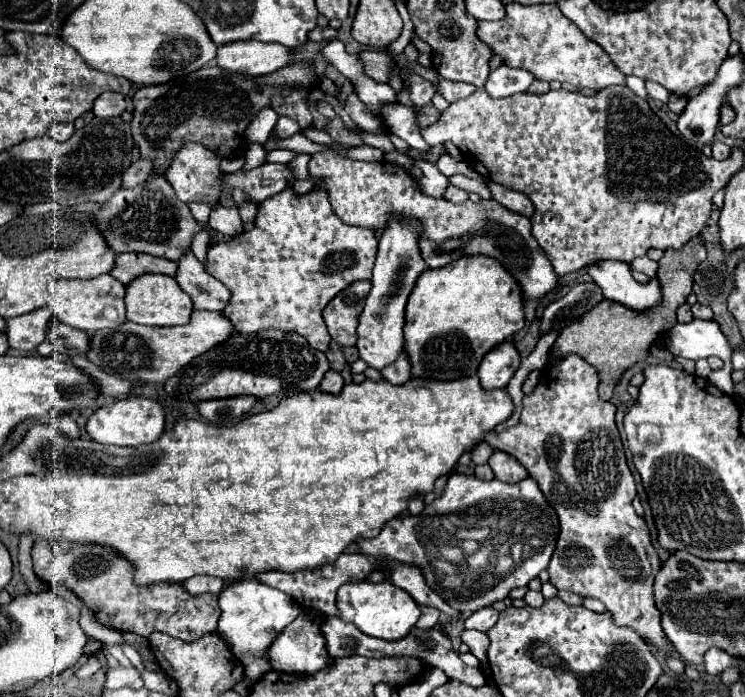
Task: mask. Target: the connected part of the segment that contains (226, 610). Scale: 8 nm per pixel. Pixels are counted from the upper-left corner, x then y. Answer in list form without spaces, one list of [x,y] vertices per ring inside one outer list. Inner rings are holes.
[[[255,577],[235,581],[227,589],[223,589],[219,593],[219,607],[223,611],[217,627],[219,635],[243,663],[245,675],[251,681],[259,681],[261,675],[271,671],[271,665],[265,663],[265,653],[269,651],[277,635],[301,613],[301,607],[297,607],[297,601],[293,601],[283,591],[265,585]]]

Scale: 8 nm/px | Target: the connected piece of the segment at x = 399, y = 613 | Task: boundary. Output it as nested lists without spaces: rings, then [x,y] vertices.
[[[357,581],[341,585],[341,589],[337,591],[337,609],[339,609],[339,619],[353,623],[365,635],[387,641],[403,639],[415,627],[421,615],[419,605],[413,601],[413,597],[407,591],[395,587],[391,581],[381,581],[381,583]]]

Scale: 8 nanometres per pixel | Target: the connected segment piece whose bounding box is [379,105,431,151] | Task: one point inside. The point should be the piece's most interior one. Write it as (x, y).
(400, 120)

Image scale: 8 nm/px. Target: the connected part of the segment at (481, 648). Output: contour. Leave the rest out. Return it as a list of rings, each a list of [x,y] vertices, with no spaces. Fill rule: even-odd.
[[[465,629],[461,633],[461,641],[471,647],[471,653],[481,661],[487,663],[487,647],[489,647],[489,637],[487,633],[475,631],[475,629]]]

